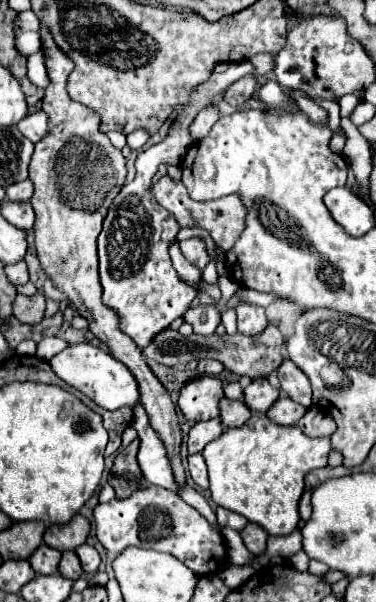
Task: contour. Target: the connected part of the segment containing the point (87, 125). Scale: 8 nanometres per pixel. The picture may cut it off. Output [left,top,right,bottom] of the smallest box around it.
[30,24,186,486]

